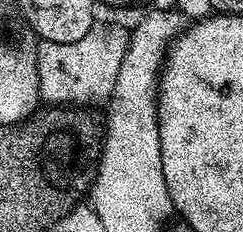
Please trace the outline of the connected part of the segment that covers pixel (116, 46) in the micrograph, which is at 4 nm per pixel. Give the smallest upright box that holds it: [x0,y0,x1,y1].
[35,25,128,109]

